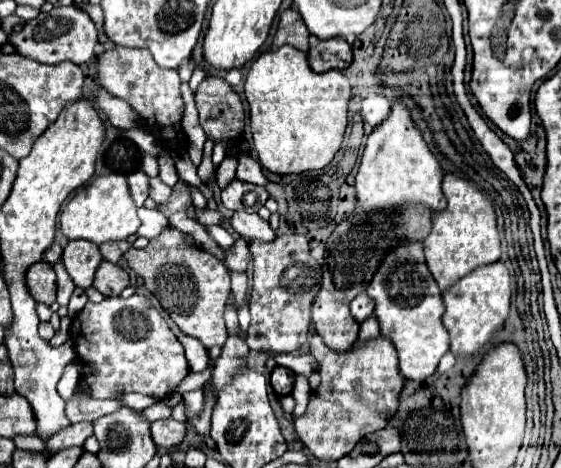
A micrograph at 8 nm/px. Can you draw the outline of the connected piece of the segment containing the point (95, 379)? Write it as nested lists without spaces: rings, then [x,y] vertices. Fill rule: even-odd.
[[[138,293],[128,299],[104,297],[100,303],[88,301],[72,319],[70,337],[78,359],[90,369],[90,373],[82,377],[84,387],[78,391],[86,391],[86,395],[94,395],[94,399],[116,399],[126,393],[164,399],[176,391],[190,371],[182,343],[150,301]]]

